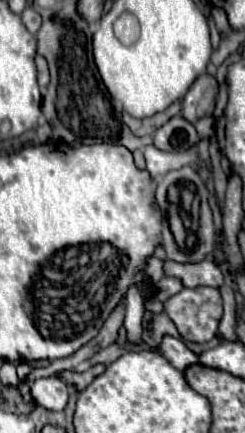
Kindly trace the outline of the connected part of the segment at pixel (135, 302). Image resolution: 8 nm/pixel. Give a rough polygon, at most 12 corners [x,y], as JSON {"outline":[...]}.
{"outline":[[131,287],[125,301],[127,341],[143,343],[143,297]]}

